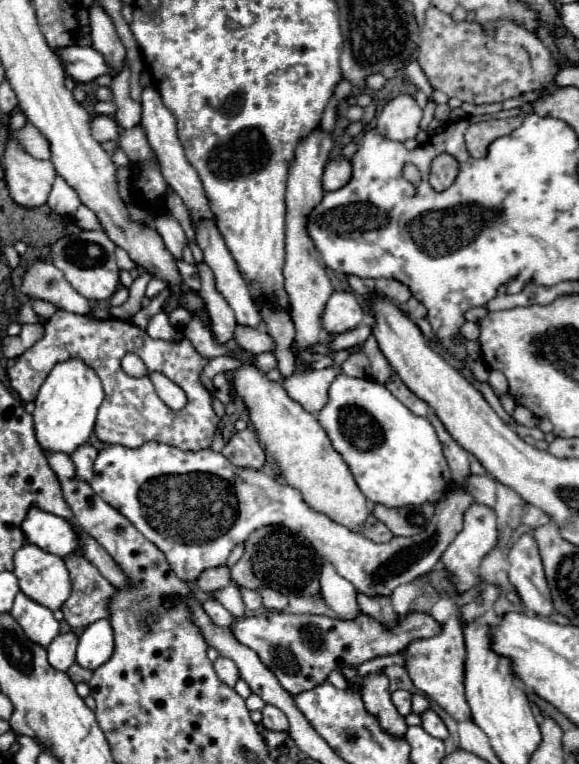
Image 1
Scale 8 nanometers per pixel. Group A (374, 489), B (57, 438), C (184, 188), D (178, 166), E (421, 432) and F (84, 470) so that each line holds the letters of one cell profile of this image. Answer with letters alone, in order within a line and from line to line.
A E
B
C D
F

